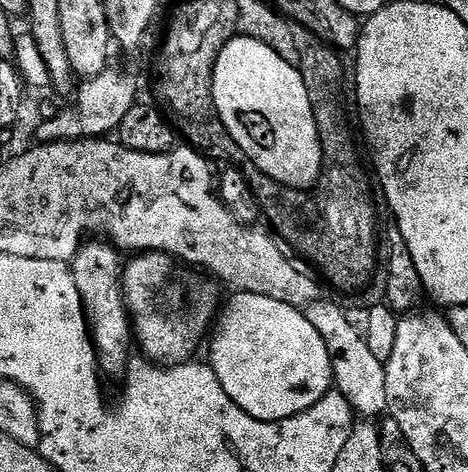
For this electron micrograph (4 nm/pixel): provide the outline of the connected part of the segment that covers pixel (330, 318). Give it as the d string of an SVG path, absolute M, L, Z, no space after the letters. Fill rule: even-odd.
M321 298L308 305L306 314L309 322L317 327L317 332L321 334L326 349L329 350L332 379L336 389L349 401L358 415L365 418L384 415L388 402L384 374L386 365L373 355L362 331L351 324L339 307Z

